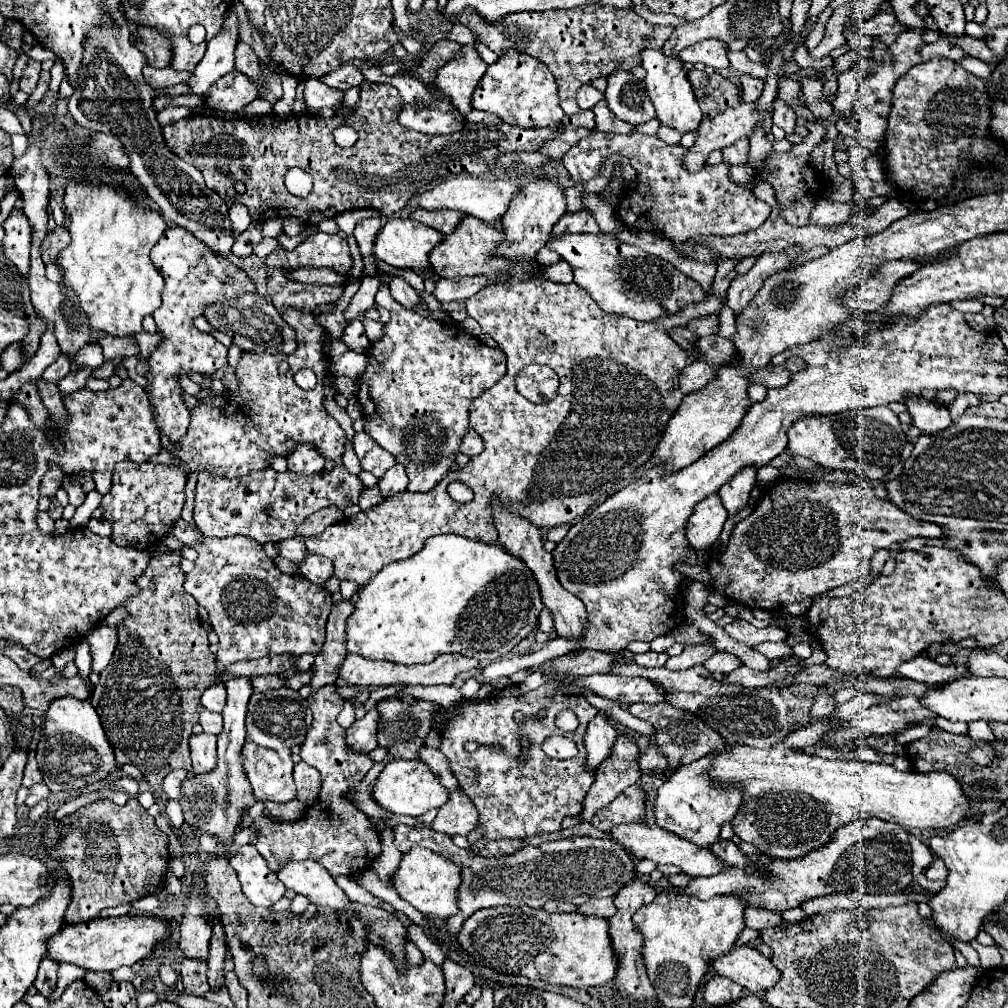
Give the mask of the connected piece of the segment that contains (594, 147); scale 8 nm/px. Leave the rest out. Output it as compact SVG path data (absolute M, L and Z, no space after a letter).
M594 132L594 136L588 136L564 156L564 166L576 180L584 182L590 180L602 170L606 158L610 154L624 154L630 158L632 166L638 172L638 180L632 190L624 192L618 198L618 214L628 228L646 230L664 234L676 248L684 244L688 238L696 236L730 236L740 234L748 230L756 230L768 216L770 206L762 200L758 200L752 190L736 186L734 180L728 178L728 166L730 164L746 164L748 162L748 150L750 142L748 138L736 140L732 146L724 148L724 162L718 166L702 168L700 172L688 172L680 164L680 156L684 156L682 146L668 146L658 136L646 136L646 134L602 134Z

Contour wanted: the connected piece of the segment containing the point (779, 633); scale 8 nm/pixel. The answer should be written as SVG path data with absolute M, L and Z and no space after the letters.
M736 619L732 624L724 626L724 630L728 632L728 636L740 644L746 644L746 646L756 646L756 644L762 644L762 642L782 642L786 638L786 630L782 628L756 628L752 624L748 624L747 621Z

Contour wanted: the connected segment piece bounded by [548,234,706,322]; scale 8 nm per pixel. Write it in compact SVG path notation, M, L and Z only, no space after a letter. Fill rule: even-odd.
M576 234L562 236L560 240L550 238L548 248L556 250L572 266L574 282L592 296L600 310L608 314L650 322L660 316L672 316L692 302L706 300L702 286L684 276L670 262L646 254L608 234Z

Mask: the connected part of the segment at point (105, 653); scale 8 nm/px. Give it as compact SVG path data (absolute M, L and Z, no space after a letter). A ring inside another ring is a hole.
M98 624L96 628L92 628L92 632L88 632L86 638L88 638L90 646L92 646L92 660L94 660L92 670L100 672L100 670L104 670L108 666L114 650L116 650L118 630L110 628L106 624Z

